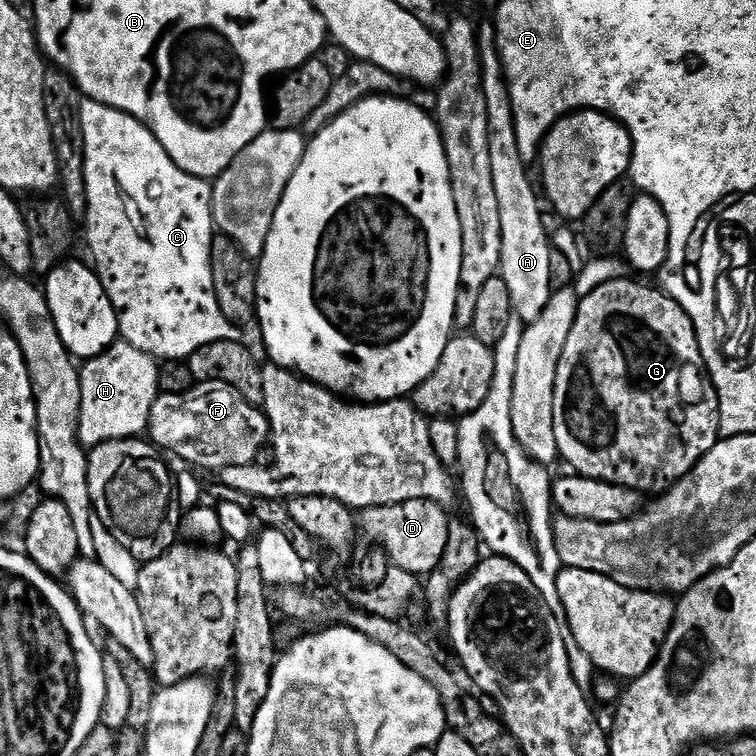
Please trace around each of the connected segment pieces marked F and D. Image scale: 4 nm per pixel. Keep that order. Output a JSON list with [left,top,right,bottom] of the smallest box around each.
[[147,380,270,469],[358,500,450,578]]

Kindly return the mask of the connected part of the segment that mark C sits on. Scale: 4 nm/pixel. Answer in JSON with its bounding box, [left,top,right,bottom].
[80,98,241,362]

